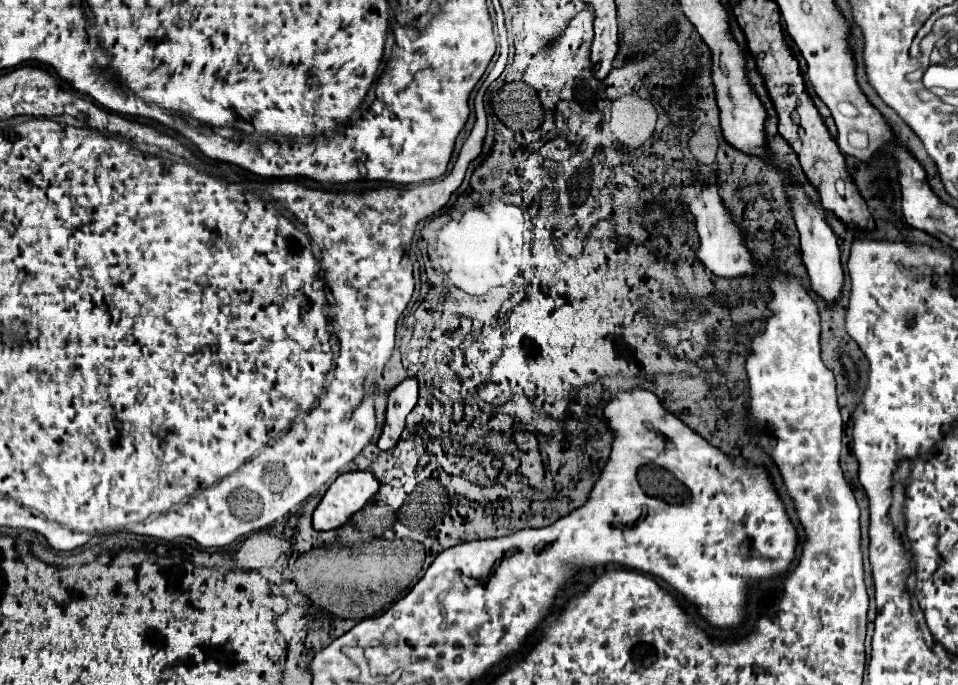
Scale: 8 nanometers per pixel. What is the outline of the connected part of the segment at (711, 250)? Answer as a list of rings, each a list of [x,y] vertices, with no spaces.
[[[716,176],[710,178],[710,186],[702,190],[700,186],[688,186],[682,192],[682,200],[688,206],[688,210],[696,216],[696,230],[700,234],[700,248],[696,252],[698,260],[712,270],[716,276],[736,278],[744,274],[754,274],[754,262],[750,250],[744,246],[740,226],[730,218],[730,214],[724,210],[722,200],[716,192]]]

